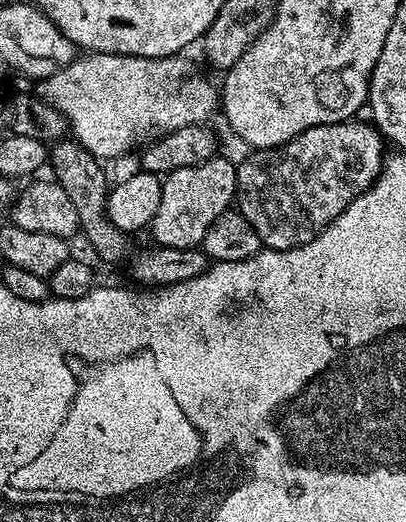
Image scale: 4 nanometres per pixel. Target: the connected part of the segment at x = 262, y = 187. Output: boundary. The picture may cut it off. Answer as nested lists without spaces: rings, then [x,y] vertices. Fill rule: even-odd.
[[[350,119],[337,122],[335,125],[309,127],[304,133],[297,134],[284,145],[272,149],[255,149],[242,162],[238,162],[235,174],[237,187],[235,201],[237,211],[257,231],[260,246],[269,249],[292,249],[309,243],[322,229],[329,227],[361,196],[379,177],[383,170],[385,138],[374,124],[366,120]]]

